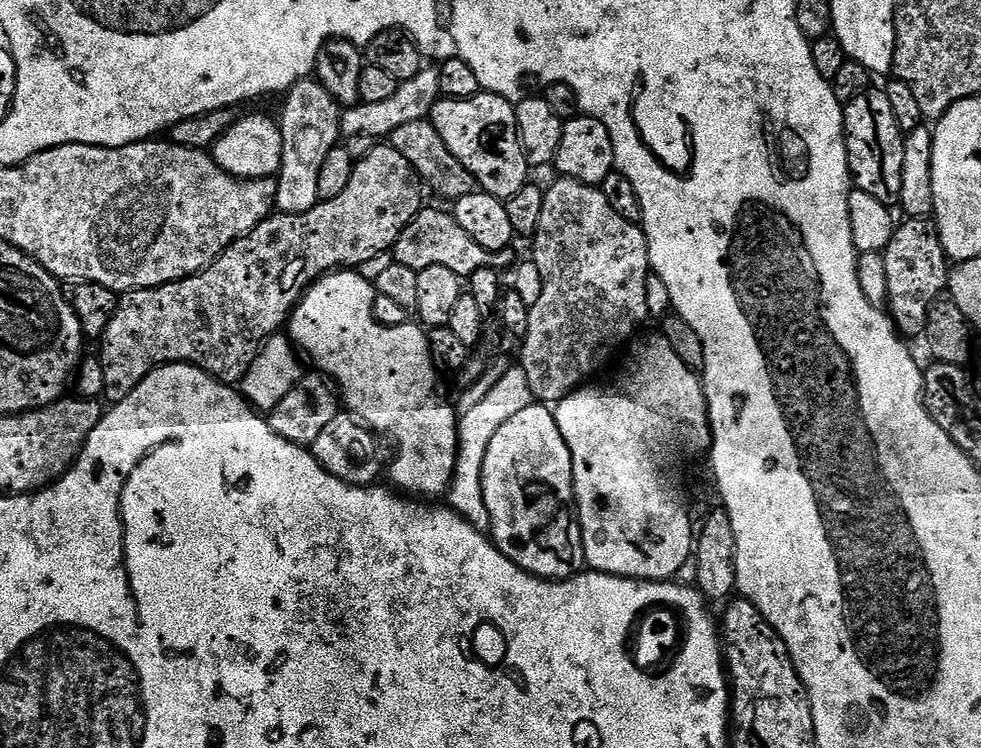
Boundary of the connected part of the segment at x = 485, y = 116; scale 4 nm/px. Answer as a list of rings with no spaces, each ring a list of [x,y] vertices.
[[[483,90],[478,95],[465,100],[441,98],[433,106],[430,119],[434,130],[438,130],[442,142],[446,142],[450,154],[454,154],[454,158],[458,158],[458,162],[462,162],[462,166],[466,166],[466,170],[470,170],[470,174],[475,176],[477,185],[483,191],[506,201],[514,194],[518,194],[518,190],[522,190],[524,184],[529,183],[530,165],[522,150],[513,101]]]

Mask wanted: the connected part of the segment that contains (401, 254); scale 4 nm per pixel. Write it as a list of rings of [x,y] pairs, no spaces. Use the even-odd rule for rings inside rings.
[[[421,207],[420,213],[413,218],[410,226],[400,232],[394,249],[395,263],[410,266],[410,270],[421,272],[426,266],[446,266],[454,270],[461,278],[469,278],[475,271],[489,267],[493,263],[493,253],[487,252],[462,226],[458,226],[451,211],[443,212],[440,208]]]

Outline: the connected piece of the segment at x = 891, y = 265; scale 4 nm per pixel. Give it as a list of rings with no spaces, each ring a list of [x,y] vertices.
[[[908,218],[903,222],[905,224],[897,227],[883,251],[888,279],[886,312],[897,333],[905,337],[923,337],[928,326],[930,306],[941,299],[947,289],[950,261],[944,254],[940,232],[931,219]]]

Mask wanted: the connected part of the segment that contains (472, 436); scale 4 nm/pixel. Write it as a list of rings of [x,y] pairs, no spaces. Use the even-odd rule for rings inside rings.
[[[512,366],[481,402],[467,409],[457,421],[458,458],[455,460],[455,474],[452,476],[451,486],[446,493],[446,500],[449,507],[466,518],[479,532],[487,533],[491,529],[489,510],[486,508],[481,484],[482,463],[485,462],[486,450],[489,449],[490,441],[497,434],[499,427],[533,402],[534,397],[524,368]]]

